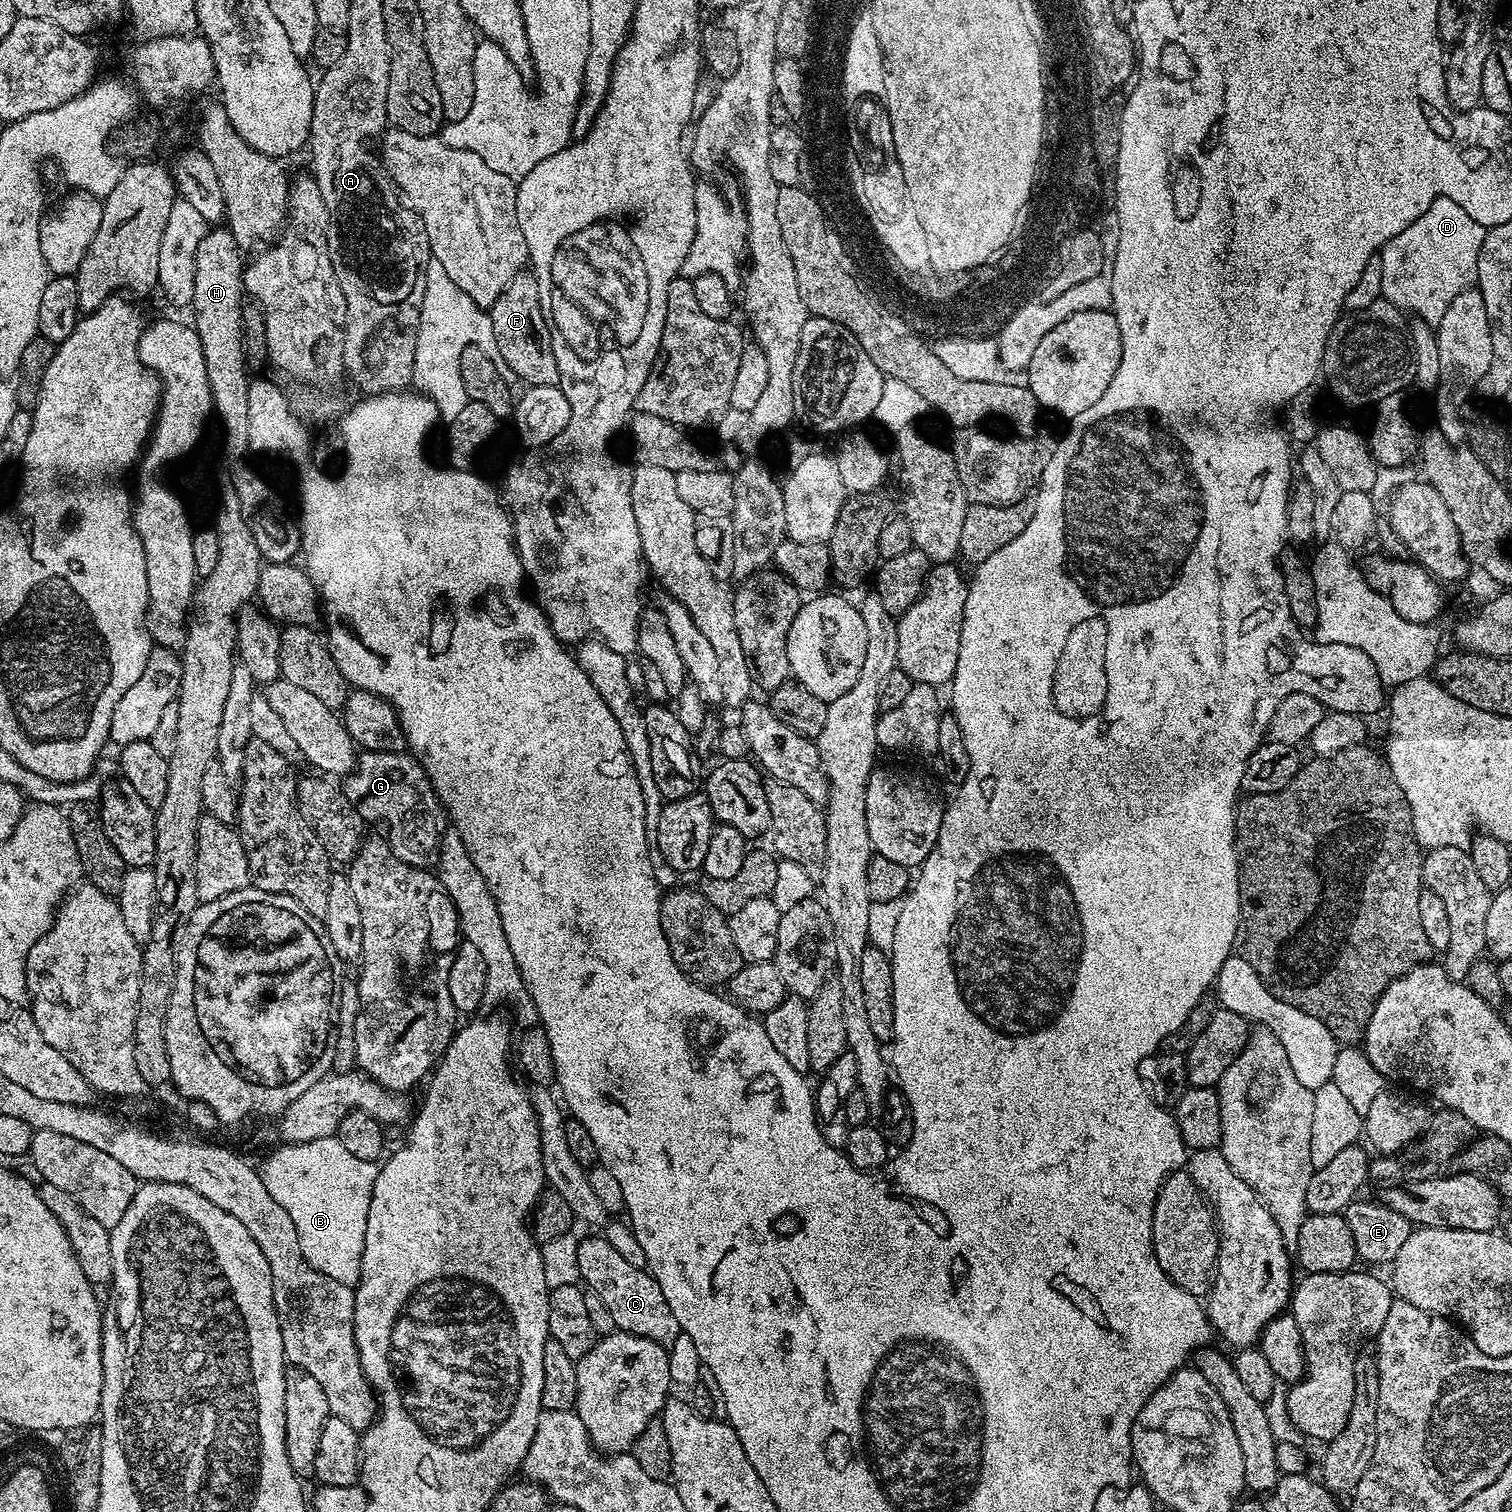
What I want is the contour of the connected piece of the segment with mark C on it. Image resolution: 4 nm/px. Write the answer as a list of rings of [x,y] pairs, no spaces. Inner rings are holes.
[[[596,1234],[580,1240],[578,1270],[587,1291],[602,1298],[603,1305],[610,1310],[619,1331],[650,1338],[665,1346],[672,1346],[676,1339],[681,1339],[678,1318],[674,1318],[674,1313],[662,1295],[662,1286],[658,1286],[651,1272],[638,1266],[630,1266],[630,1262],[619,1256],[614,1246],[604,1240],[603,1235]]]

